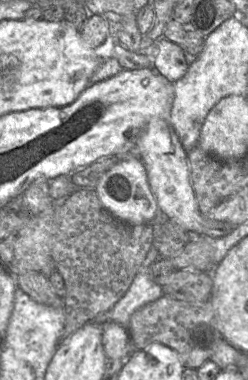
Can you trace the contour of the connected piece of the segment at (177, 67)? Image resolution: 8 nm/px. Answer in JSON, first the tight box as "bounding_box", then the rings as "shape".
{"bounding_box":[136,37,189,83],"shape":[[[163,37],[143,52],[136,53],[147,55],[152,60],[154,70],[171,83],[180,80],[189,67],[181,47]]]}

